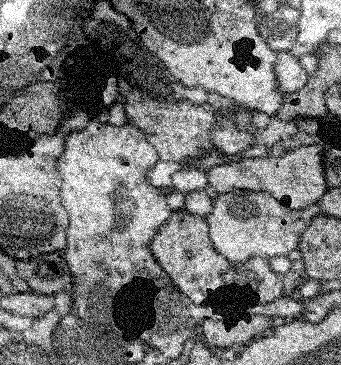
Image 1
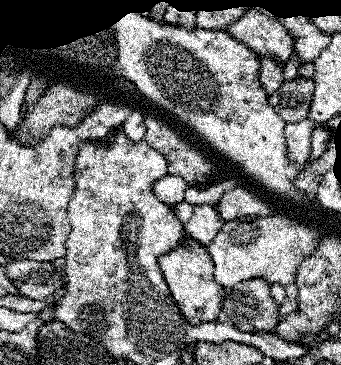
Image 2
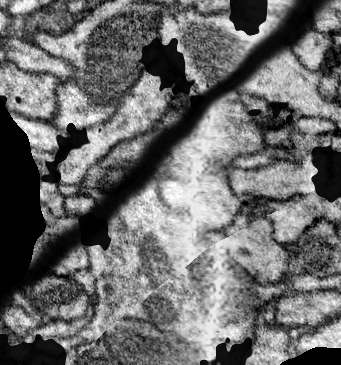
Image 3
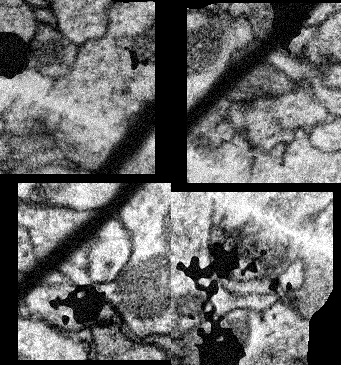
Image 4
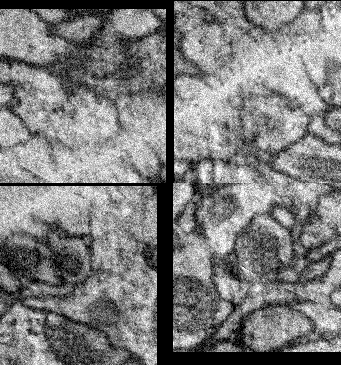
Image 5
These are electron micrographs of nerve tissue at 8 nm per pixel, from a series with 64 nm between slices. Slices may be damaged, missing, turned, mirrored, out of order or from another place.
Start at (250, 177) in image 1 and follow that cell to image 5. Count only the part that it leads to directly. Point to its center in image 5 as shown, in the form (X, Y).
(231, 180)

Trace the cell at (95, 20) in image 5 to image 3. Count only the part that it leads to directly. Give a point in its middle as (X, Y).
(79, 109)

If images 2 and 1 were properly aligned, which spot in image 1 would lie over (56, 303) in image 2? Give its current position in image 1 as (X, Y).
(62, 297)

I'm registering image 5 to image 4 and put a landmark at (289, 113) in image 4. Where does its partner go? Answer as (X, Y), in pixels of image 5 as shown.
(52, 108)

